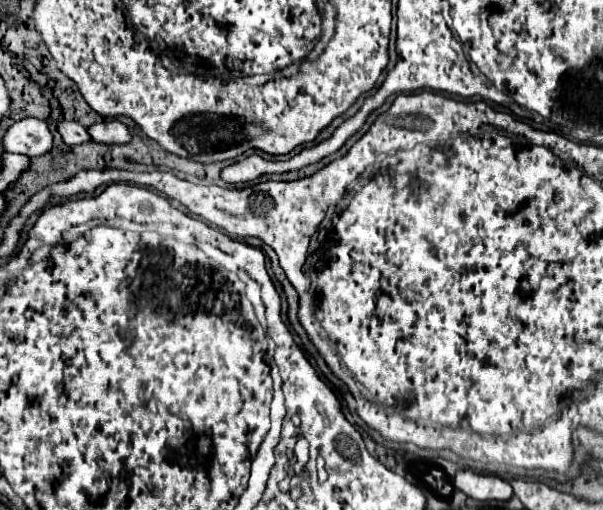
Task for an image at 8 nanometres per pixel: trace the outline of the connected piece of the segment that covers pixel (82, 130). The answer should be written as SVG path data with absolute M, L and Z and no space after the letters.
M61 122L57 128L59 128L59 132L63 136L63 142L67 146L77 146L77 144L83 144L83 142L91 140L87 128L81 126L79 122Z

